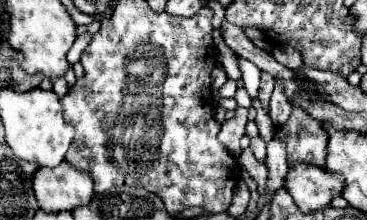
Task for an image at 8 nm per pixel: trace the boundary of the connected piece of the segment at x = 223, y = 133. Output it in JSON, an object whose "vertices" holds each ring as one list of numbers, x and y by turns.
{"vertices":[[237,106,234,117,222,123,218,134,221,144,236,158,241,153,240,140,246,133,247,122,248,109]]}

